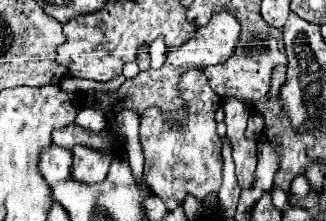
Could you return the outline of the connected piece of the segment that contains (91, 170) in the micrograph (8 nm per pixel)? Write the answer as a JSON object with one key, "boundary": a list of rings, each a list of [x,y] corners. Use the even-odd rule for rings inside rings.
{"boundary":[[[74,146],[72,152],[76,156],[74,180],[96,184],[106,178],[112,162],[112,152],[104,152],[88,146]]]}

